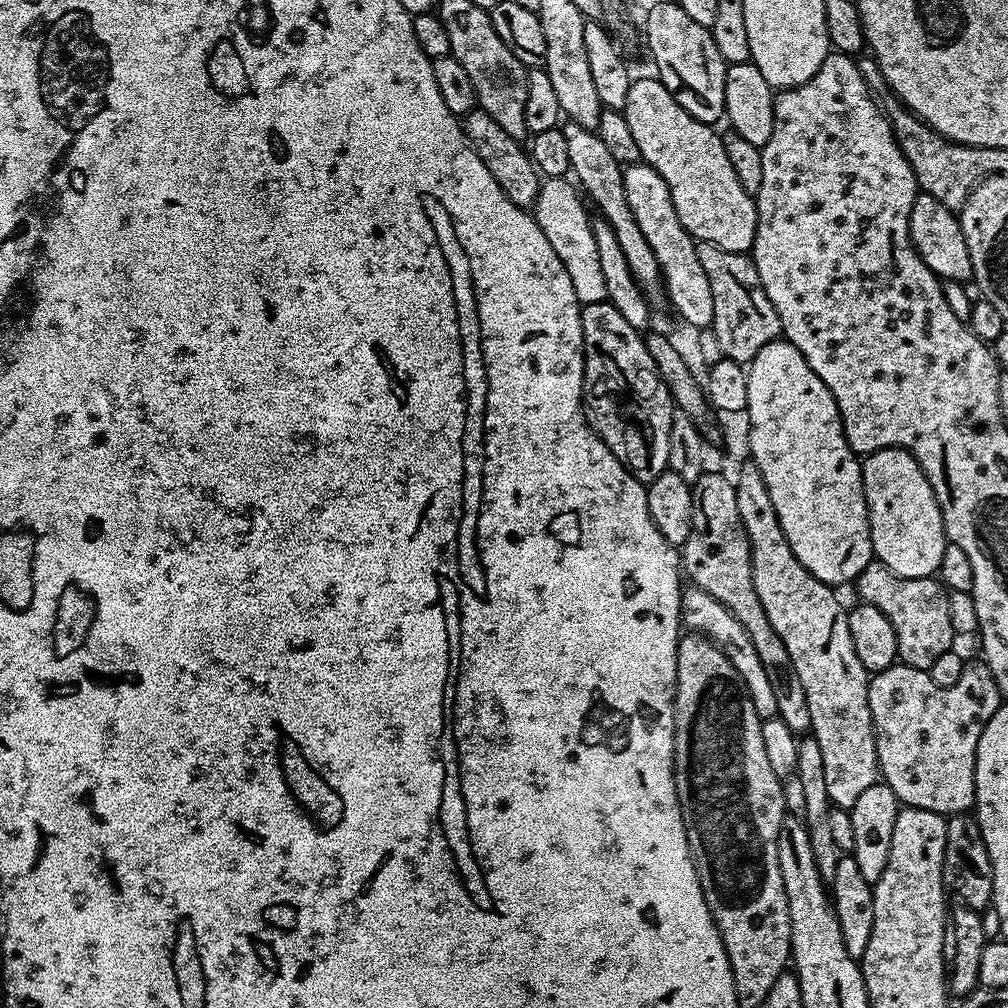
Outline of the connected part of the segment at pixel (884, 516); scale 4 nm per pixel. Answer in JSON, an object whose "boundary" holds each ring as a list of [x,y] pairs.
{"boundary":[[[880,448],[863,457],[862,471],[875,559],[902,578],[935,577],[942,550],[950,541],[944,534],[942,510],[922,466],[904,448]]]}

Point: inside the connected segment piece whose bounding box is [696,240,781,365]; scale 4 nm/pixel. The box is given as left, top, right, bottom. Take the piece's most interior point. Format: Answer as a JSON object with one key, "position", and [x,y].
{"position":[744,318]}

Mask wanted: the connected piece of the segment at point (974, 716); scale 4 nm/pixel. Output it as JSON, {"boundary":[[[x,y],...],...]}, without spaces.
{"boundary":[[[897,662],[889,666],[886,670],[875,673],[869,679],[868,701],[870,702],[870,714],[872,715],[872,729],[876,731],[876,762],[878,772],[882,777],[883,783],[888,784],[890,790],[894,790],[894,794],[901,805],[930,810],[945,818],[967,813],[976,802],[976,751],[978,750],[978,738],[982,738],[984,724],[990,722],[990,718],[1000,709],[1002,703],[1000,691],[990,674],[988,665],[983,662],[977,662],[977,664],[972,664],[972,662],[965,663],[958,682],[954,682],[954,686],[943,688],[931,680],[926,674],[925,669],[911,668],[909,664]]]}

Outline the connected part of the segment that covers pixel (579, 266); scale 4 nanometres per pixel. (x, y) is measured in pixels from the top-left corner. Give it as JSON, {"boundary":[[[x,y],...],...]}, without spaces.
{"boundary":[[[547,177],[540,183],[538,198],[532,207],[535,221],[553,247],[563,268],[570,275],[575,297],[580,304],[593,304],[607,299],[606,282],[603,281],[602,266],[599,265],[598,244],[594,239],[591,217],[580,200],[581,193],[567,177]]]}

